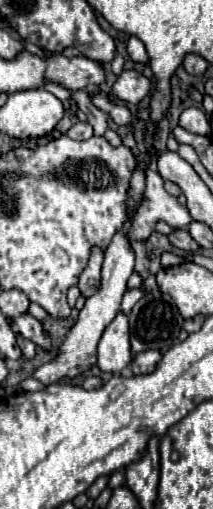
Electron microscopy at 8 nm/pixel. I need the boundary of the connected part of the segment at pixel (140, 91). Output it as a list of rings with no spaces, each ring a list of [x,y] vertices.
[[[124,70],[114,84],[114,96],[128,104],[138,104],[150,92],[150,88],[152,82],[144,74],[136,70]]]

